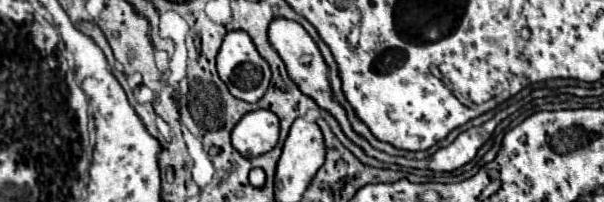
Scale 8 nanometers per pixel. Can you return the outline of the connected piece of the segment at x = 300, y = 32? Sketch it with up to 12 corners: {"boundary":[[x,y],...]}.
{"boundary":[[277,17],[267,37],[289,77],[337,119],[369,157],[387,163],[351,129],[333,101],[327,65],[299,23]]}

